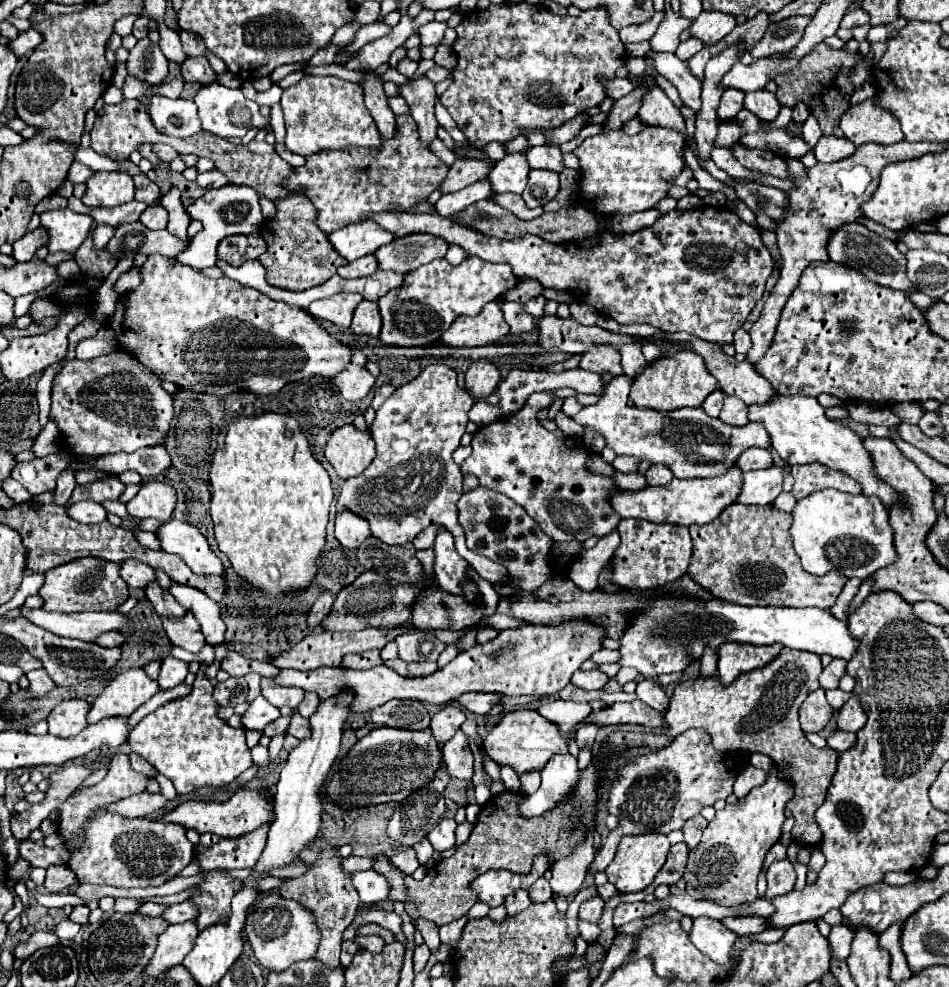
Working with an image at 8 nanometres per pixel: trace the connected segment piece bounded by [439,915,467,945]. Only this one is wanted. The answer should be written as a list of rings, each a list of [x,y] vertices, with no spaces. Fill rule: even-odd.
[[[467,915],[455,919],[453,923],[449,923],[449,925],[445,925],[445,927],[439,927],[441,943],[447,943],[447,945],[457,943],[457,935],[461,935],[461,927],[465,927],[465,923],[467,923]]]

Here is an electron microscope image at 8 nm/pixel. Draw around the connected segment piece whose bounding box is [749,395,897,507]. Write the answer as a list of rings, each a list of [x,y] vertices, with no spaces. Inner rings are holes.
[[[773,395],[765,403],[753,403],[749,405],[749,421],[763,421],[771,439],[773,447],[779,453],[783,461],[789,465],[797,463],[823,463],[831,469],[841,469],[849,475],[853,475],[865,495],[877,495],[881,501],[885,501],[885,507],[897,499],[897,491],[891,487],[885,487],[875,475],[873,475],[873,461],[869,459],[869,453],[861,445],[861,439],[845,425],[831,421],[825,417],[825,409],[819,405],[815,397],[805,395]]]

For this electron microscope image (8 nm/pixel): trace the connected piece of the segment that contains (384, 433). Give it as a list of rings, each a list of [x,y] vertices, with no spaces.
[[[435,363],[425,367],[413,381],[401,385],[395,389],[391,397],[383,401],[383,405],[377,409],[375,421],[371,423],[371,437],[377,445],[377,455],[371,461],[371,465],[357,477],[345,479],[341,487],[341,495],[337,501],[337,513],[343,509],[363,517],[371,525],[371,535],[381,539],[385,545],[403,545],[417,537],[419,531],[423,531],[429,525],[441,525],[449,529],[455,537],[455,548],[479,574],[480,577],[492,584],[502,582],[508,577],[507,569],[500,563],[491,561],[475,551],[471,551],[466,545],[464,531],[457,521],[457,507],[455,503],[461,497],[461,469],[453,461],[453,451],[459,447],[459,441],[465,433],[465,427],[469,423],[467,413],[471,409],[474,400],[458,386],[457,374],[443,363]]]

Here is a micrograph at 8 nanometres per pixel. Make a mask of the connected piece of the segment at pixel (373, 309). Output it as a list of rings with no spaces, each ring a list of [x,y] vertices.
[[[361,301],[353,313],[351,329],[353,329],[353,333],[359,333],[359,335],[377,337],[381,331],[379,305],[373,301]]]

